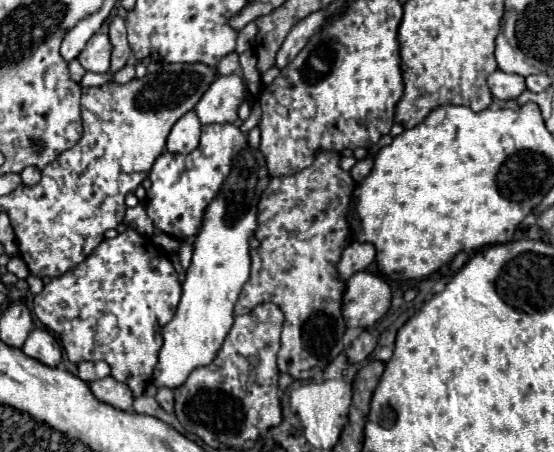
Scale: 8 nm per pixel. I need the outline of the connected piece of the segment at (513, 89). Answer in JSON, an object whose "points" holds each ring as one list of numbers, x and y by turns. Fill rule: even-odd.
{"points":[[496,70,494,74,488,76,488,86,492,90,492,94,500,100,510,100,510,98,518,98,524,90,524,78,518,74,506,74,502,70]]}

